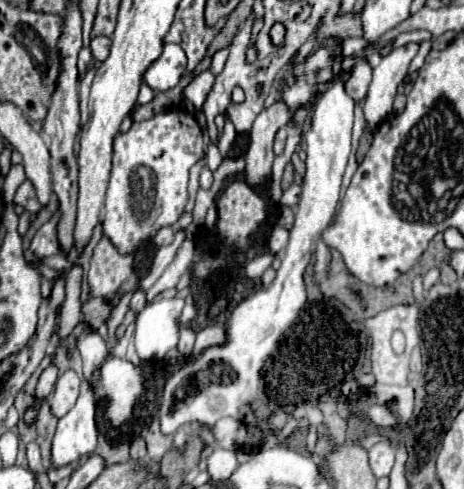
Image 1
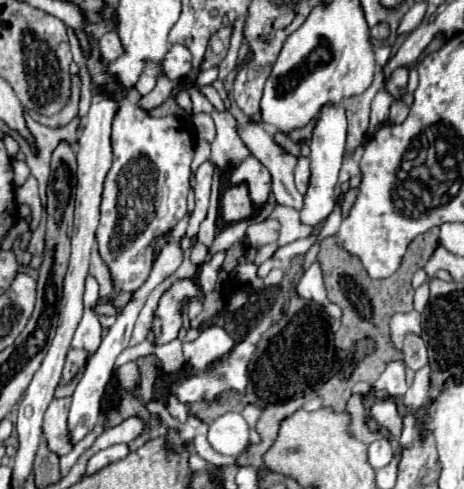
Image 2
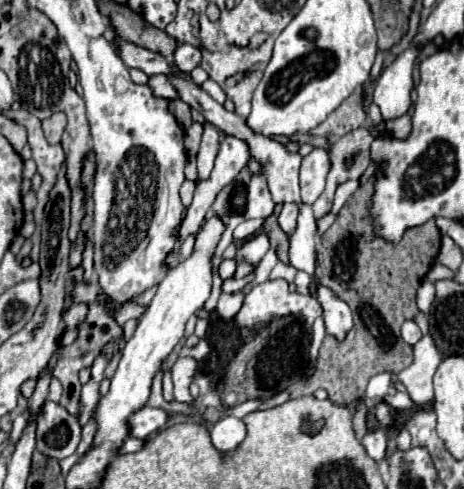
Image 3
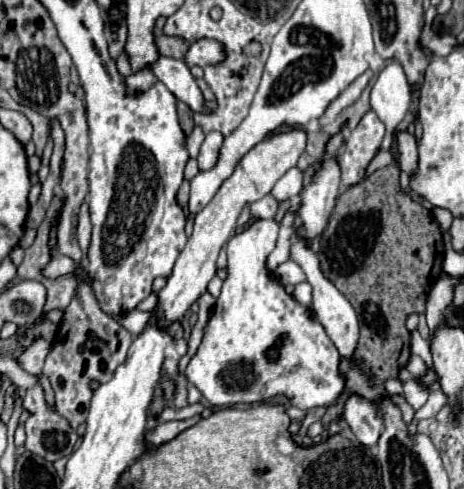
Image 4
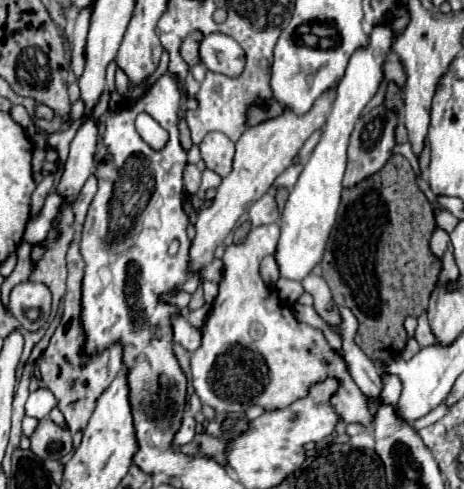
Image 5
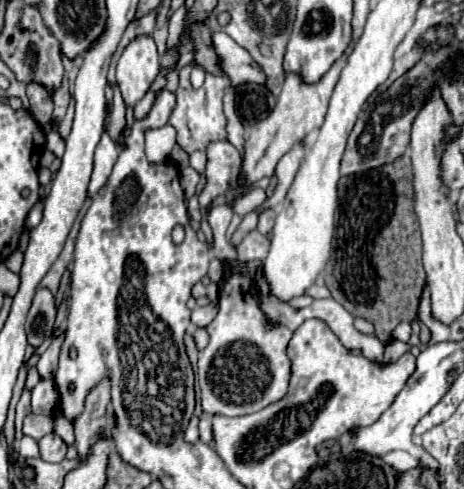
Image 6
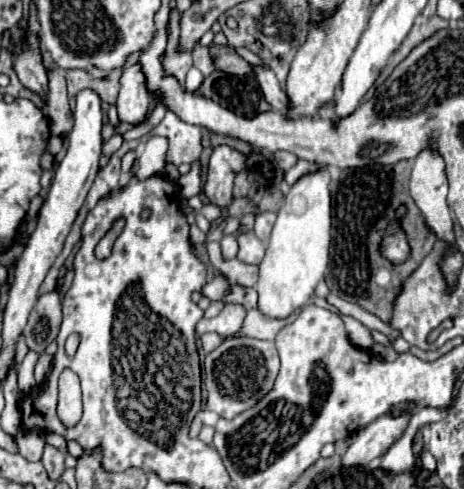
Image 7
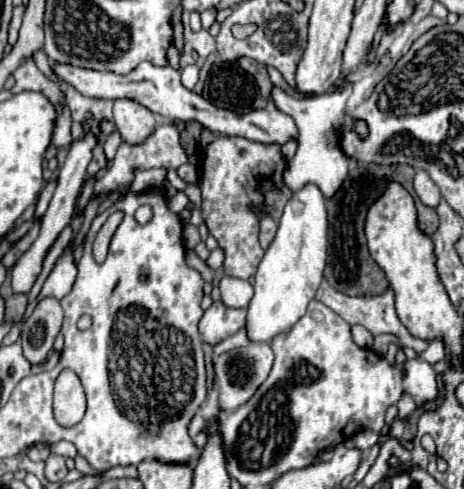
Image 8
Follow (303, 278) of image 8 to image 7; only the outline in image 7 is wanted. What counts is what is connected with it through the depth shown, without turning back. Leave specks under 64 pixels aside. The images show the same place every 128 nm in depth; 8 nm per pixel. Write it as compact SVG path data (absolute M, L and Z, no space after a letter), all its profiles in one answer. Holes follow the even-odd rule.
M320 164L314 172L304 174L292 184L272 230L270 244L264 260L260 262L258 308L272 318L284 318L292 310L306 306L314 294L316 284L324 278L330 256L330 228L332 228L332 206L330 206L330 168Z

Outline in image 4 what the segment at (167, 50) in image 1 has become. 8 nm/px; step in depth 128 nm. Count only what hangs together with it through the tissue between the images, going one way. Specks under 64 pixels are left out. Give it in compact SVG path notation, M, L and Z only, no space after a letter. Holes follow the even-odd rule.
M196 40L190 44L184 62L188 68L200 66L206 68L208 64L216 64L224 60L224 48L220 48L220 42L216 40Z

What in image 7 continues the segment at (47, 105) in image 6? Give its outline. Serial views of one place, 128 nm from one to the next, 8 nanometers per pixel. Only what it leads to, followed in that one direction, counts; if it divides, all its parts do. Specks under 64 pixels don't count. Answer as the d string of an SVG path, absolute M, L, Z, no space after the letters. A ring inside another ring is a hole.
M30 6L30 18L26 26L28 26L28 40L24 44L24 56L14 58L14 70L28 90L38 94L44 102L48 102L48 74L44 70L42 56L40 56L38 20L36 20L34 6Z

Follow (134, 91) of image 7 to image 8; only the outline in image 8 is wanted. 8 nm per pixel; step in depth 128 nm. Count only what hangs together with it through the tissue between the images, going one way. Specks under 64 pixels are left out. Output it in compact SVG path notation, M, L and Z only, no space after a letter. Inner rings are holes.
M122 98L114 102L114 124L126 142L140 144L140 140L144 140L144 136L152 132L156 118L140 102Z

